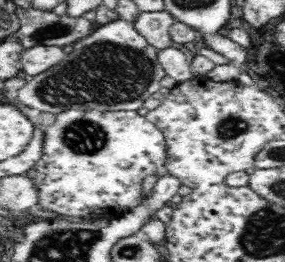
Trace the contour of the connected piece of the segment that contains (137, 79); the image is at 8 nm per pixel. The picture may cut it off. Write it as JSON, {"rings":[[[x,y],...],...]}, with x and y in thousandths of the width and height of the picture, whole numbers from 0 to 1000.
{"rings":[[[414,73],[365,95],[333,99],[326,122],[256,172],[256,195],[228,206],[211,240],[158,275],[123,286],[60,347],[70,405],[109,431],[168,424],[218,431],[232,420],[302,424],[470,424],[561,340],[561,302],[586,286],[554,233],[558,187],[526,172],[512,145],[453,80]]]}

